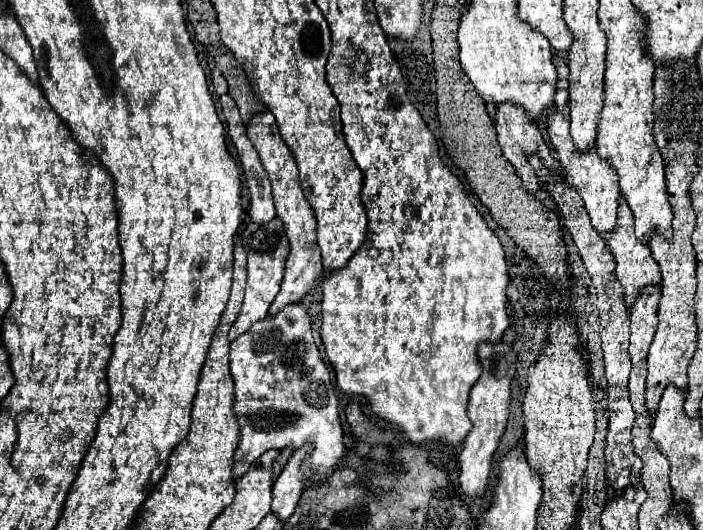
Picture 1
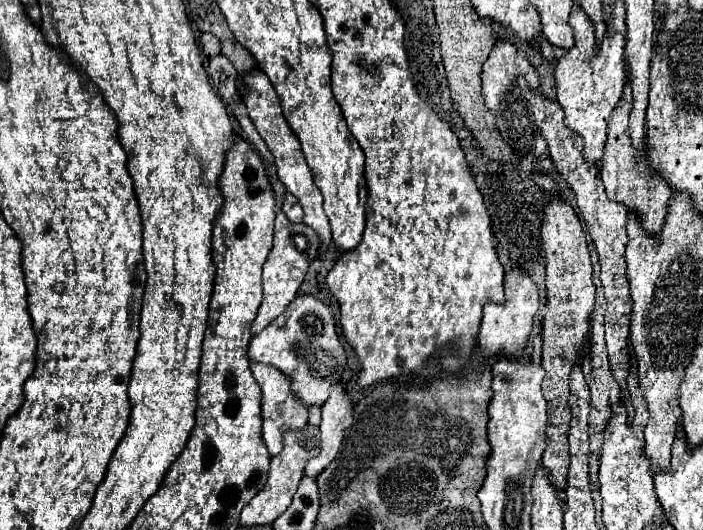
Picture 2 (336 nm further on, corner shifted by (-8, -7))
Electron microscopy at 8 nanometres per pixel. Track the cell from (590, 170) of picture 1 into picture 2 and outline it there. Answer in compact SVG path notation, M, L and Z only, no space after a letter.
M574 2L570 14L570 26L574 28L576 44L568 50L556 64L556 100L562 106L566 118L564 124L572 128L578 136L584 138L584 160L602 166L604 146L608 140L608 120L614 108L622 100L624 82L626 82L626 64L624 64L624 4L616 4L614 12L614 34L606 32L605 43L598 44L594 38L594 24L582 12L580 4Z

